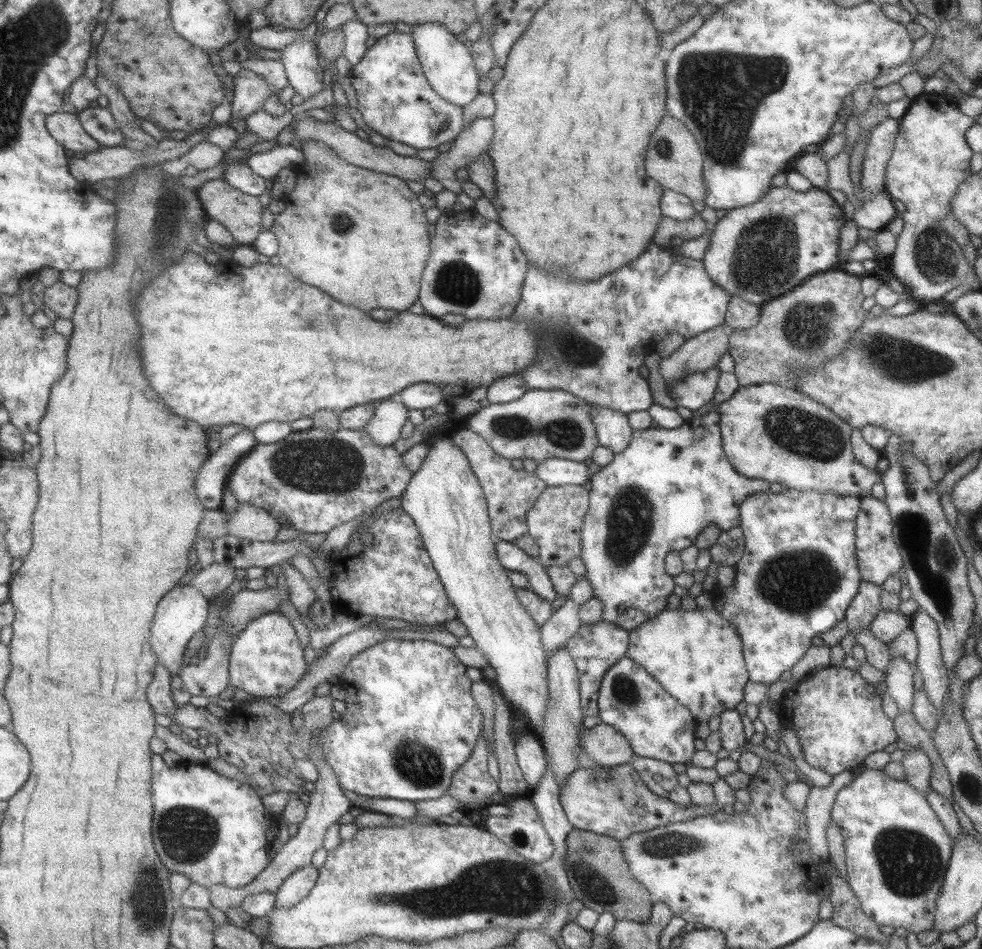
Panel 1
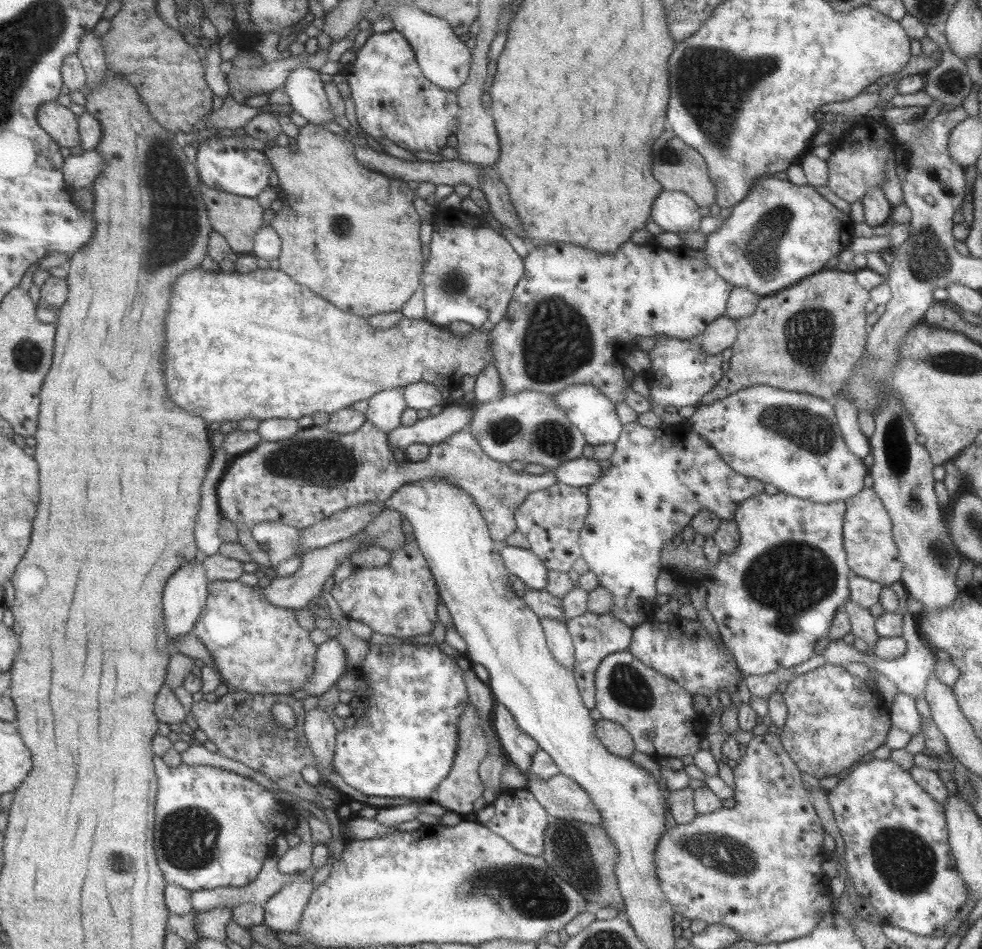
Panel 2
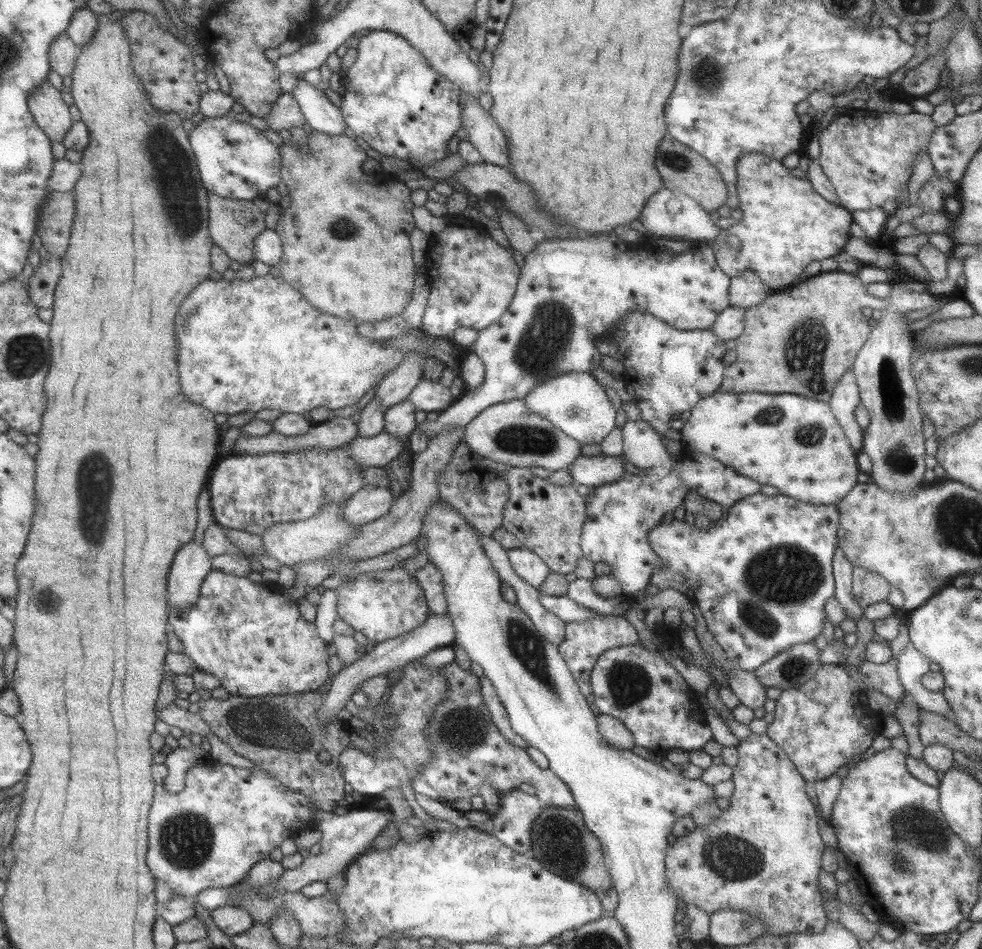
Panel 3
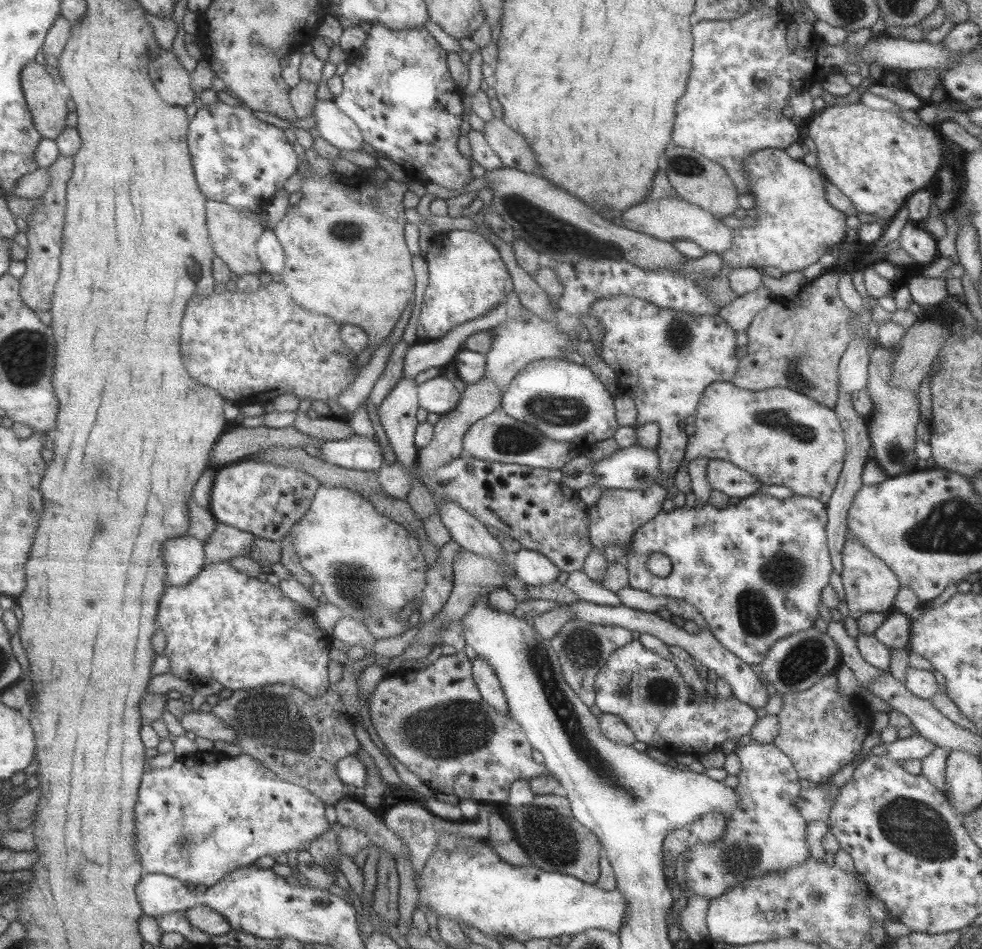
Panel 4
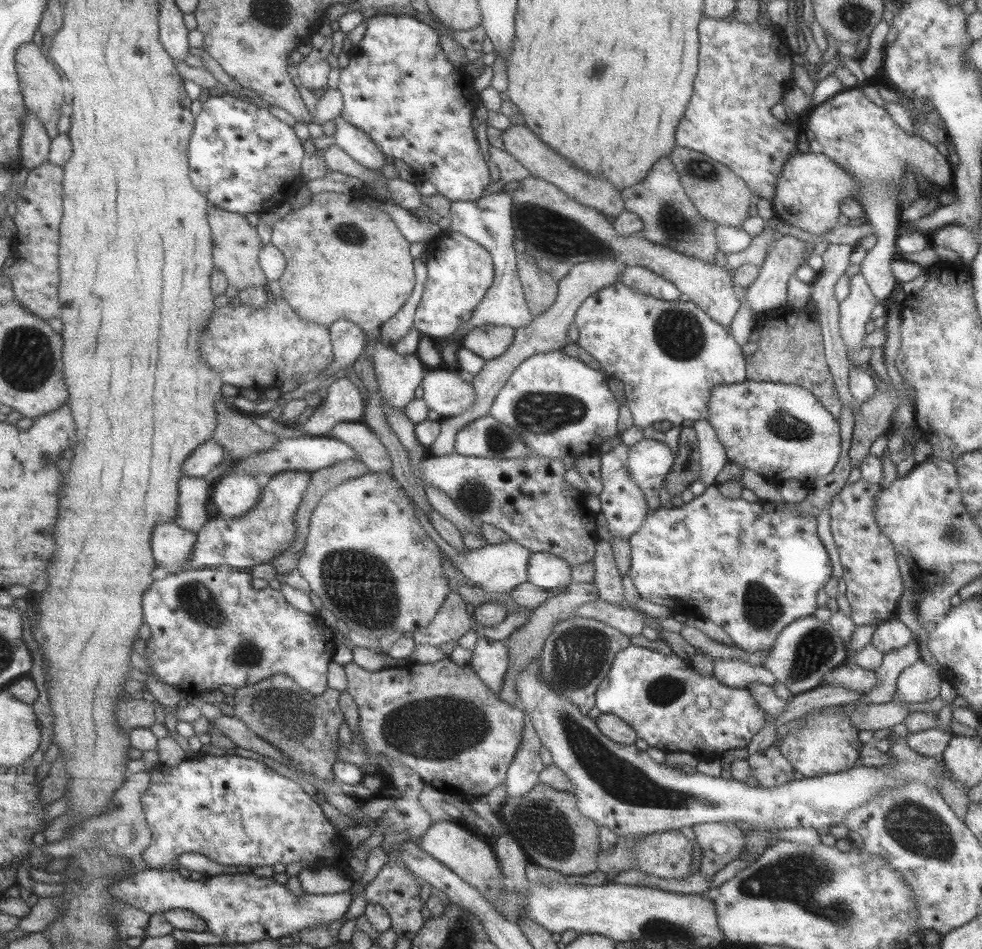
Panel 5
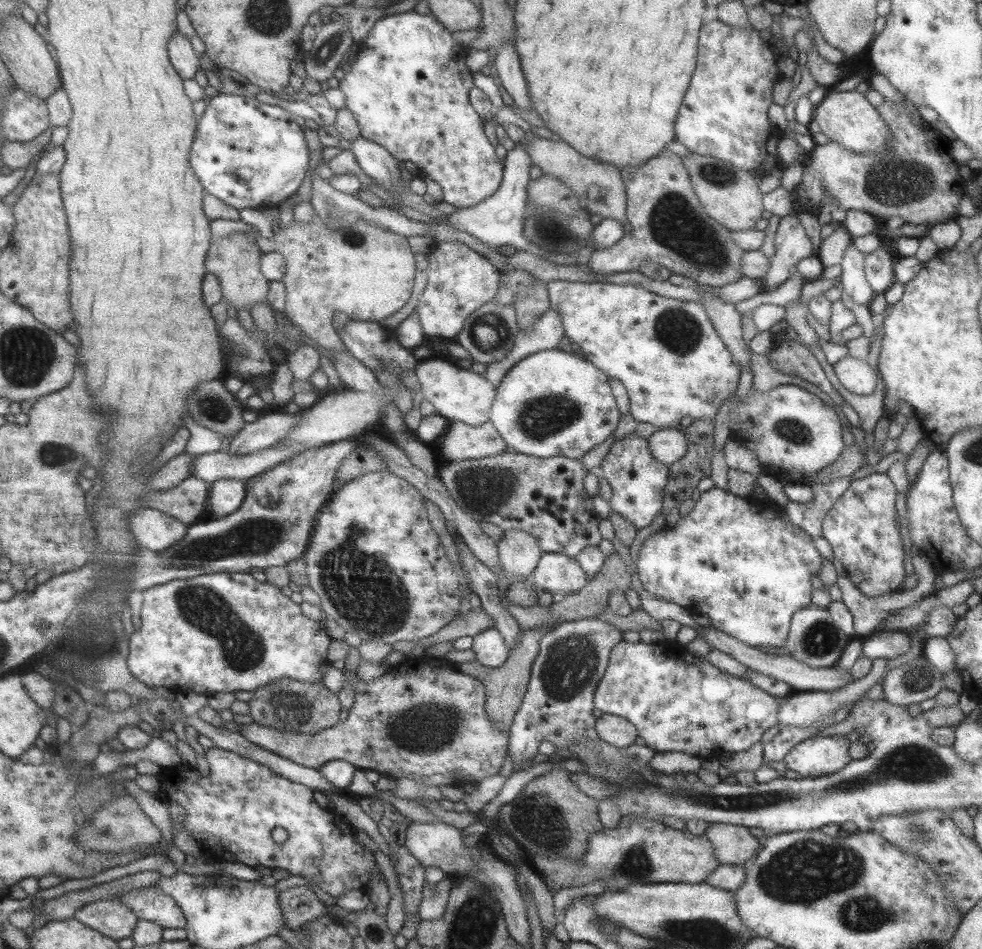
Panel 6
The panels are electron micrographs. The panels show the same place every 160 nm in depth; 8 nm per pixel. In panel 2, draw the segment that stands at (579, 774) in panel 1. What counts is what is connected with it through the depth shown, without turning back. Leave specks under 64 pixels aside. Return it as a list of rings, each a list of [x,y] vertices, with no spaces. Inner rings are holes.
[[[529,769],[523,773],[530,795],[534,796],[550,818],[579,819],[581,822],[600,826],[597,809],[576,782],[559,772],[546,779],[537,778]]]

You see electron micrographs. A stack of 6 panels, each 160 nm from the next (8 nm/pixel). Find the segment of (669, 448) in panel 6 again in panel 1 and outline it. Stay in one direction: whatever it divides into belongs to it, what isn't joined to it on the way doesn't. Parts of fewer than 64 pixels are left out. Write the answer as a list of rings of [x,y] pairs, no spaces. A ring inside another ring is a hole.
[[[549,458],[539,462],[532,474],[537,475],[546,486],[583,485],[591,479],[587,467],[583,461]]]

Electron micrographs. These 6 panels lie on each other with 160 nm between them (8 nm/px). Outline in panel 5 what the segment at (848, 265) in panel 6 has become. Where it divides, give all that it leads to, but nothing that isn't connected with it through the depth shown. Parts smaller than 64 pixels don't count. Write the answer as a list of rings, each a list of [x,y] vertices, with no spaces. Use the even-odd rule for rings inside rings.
[[[859,273],[850,278],[848,295],[838,303],[839,330],[847,350],[864,348],[861,346],[862,339],[867,335],[864,324],[878,301]]]

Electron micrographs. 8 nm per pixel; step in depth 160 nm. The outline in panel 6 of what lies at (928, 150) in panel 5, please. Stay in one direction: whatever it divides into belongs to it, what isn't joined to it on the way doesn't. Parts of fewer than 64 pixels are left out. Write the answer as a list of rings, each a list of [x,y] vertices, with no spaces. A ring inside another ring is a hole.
[[[831,89],[814,108],[812,121],[819,126],[821,134],[827,140],[839,143],[841,148],[853,154],[877,154],[889,148],[891,133],[861,92],[855,90],[835,92]],[[881,245],[869,255],[864,255],[864,275],[874,293],[884,293],[896,282],[893,265],[889,252]]]

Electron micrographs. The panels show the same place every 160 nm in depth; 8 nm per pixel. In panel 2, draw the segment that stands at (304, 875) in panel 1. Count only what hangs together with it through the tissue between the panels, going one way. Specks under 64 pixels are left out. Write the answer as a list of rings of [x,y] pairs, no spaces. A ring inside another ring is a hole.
[[[297,873],[262,906],[264,923],[276,932],[296,932],[302,912],[312,893],[311,878]]]

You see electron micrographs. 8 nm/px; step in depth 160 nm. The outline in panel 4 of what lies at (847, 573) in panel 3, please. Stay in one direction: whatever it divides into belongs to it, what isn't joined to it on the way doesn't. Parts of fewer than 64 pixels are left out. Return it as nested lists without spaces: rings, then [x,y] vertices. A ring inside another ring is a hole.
[[[838,385],[838,395],[835,406],[832,408],[833,412],[837,415],[840,422],[840,427],[844,432],[844,441],[846,451],[844,454],[844,462],[842,463],[842,469],[836,480],[835,488],[832,495],[826,502],[826,545],[829,551],[831,566],[833,572],[841,576],[841,570],[843,570],[843,564],[841,563],[841,548],[845,540],[845,531],[848,526],[846,518],[848,515],[848,508],[852,503],[854,494],[862,487],[862,472],[864,464],[868,461],[869,447],[871,441],[868,435],[868,425],[865,418],[854,409],[850,394],[845,392],[841,385]]]

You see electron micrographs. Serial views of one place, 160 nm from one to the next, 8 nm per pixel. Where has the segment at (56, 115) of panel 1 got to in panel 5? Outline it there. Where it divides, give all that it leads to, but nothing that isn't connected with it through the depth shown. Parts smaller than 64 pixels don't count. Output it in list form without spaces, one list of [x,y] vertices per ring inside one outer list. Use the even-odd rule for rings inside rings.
[[[32,40],[20,44],[16,48],[14,63],[23,103],[31,114],[37,116],[37,120],[43,124],[47,137],[51,140],[58,136],[57,122],[59,122],[59,119],[55,114],[57,114],[57,110],[61,108],[61,102],[63,102],[63,98],[61,98],[63,96],[61,94],[61,78]]]

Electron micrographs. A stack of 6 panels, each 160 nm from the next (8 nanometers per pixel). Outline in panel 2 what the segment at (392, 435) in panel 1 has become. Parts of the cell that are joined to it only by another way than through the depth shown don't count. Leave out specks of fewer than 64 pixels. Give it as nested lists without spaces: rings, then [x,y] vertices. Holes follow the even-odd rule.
[[[402,387],[386,388],[367,399],[368,407],[364,415],[385,434],[399,426],[399,417],[406,407]]]

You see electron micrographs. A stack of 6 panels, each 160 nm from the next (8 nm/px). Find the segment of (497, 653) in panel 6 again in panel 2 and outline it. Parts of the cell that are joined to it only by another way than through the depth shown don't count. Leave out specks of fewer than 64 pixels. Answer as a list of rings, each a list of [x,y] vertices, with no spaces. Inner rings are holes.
[[[493,704],[492,729],[500,748],[521,772],[531,764],[533,754],[538,748],[533,738],[523,732],[503,704]]]

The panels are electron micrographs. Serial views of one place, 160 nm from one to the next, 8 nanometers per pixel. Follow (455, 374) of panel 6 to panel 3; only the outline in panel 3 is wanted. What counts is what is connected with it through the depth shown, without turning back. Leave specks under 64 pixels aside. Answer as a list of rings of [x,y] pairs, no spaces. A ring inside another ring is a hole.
[[[421,378],[408,394],[408,398],[416,410],[423,412],[439,412],[445,410],[453,401],[454,396],[443,384]]]

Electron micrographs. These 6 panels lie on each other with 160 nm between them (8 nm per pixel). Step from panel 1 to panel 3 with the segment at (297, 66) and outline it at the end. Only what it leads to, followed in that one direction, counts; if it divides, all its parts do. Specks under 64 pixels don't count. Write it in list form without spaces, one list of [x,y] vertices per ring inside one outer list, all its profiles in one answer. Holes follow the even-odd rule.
[[[299,76],[297,86],[291,92],[291,96],[297,102],[302,116],[311,130],[329,136],[343,135],[346,125],[340,109],[333,106],[319,88],[307,84]]]

